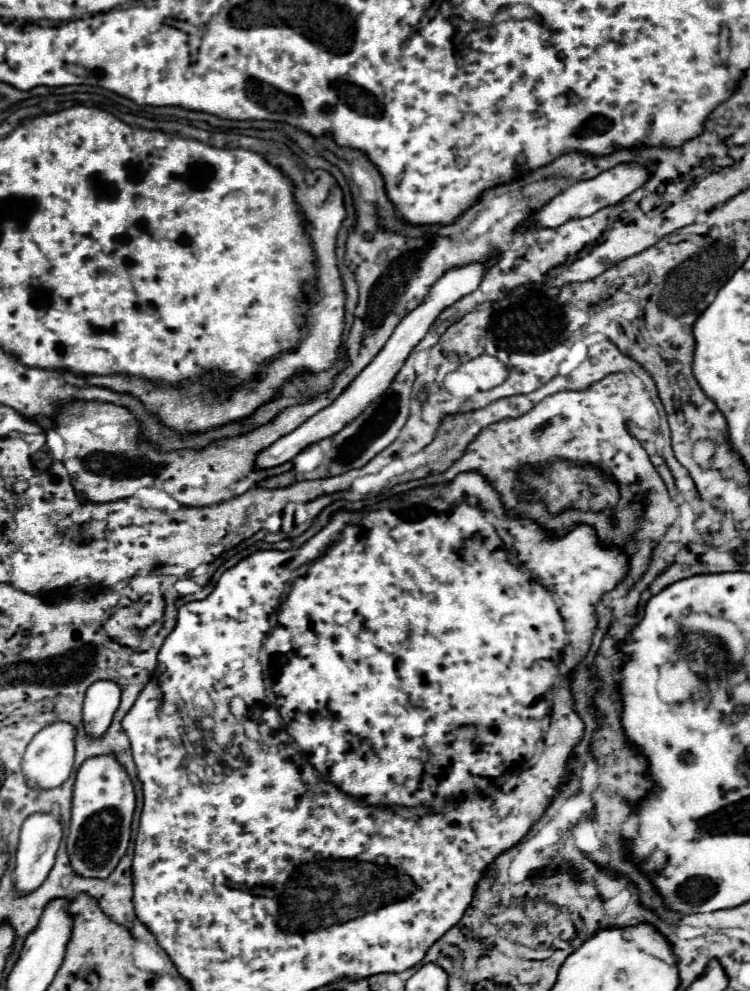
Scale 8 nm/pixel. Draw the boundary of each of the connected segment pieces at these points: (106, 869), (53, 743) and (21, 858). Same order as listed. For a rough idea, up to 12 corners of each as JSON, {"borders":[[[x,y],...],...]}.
{"borders":[[[115,755],[77,771],[67,853],[85,879],[125,855],[135,793]],[[45,727],[21,759],[25,785],[59,787],[73,769],[75,727]],[[31,815],[15,851],[13,887],[33,893],[49,875],[61,821]]]}

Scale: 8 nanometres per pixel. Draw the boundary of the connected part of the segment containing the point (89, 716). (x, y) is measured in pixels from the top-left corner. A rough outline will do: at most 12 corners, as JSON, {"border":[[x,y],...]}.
{"border":[[115,683],[87,689],[83,725],[97,739],[109,729],[119,707]]}

